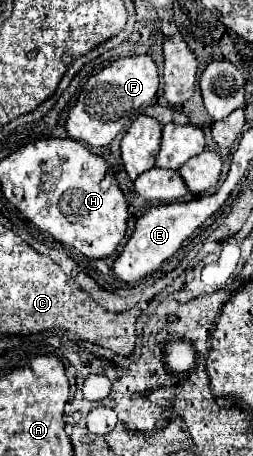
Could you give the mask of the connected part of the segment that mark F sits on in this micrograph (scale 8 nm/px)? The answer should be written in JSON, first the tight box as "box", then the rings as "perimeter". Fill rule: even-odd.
{"box":[65,54,159,146],"perimeter":[[[143,54],[115,60],[113,64],[93,74],[79,92],[79,98],[75,106],[71,106],[65,122],[69,138],[85,142],[87,146],[107,146],[119,132],[129,126],[129,120],[133,122],[141,114],[141,110],[151,104],[157,94],[157,88],[159,74],[151,56]]]}

